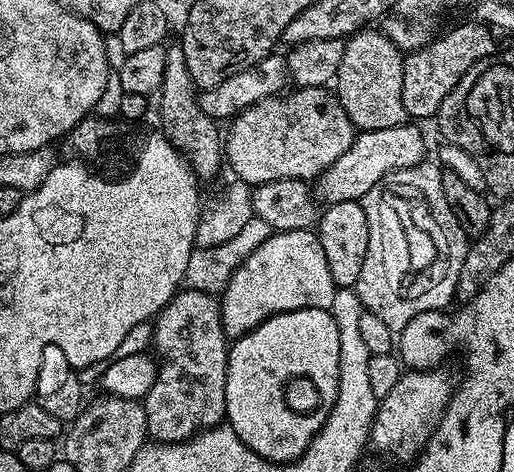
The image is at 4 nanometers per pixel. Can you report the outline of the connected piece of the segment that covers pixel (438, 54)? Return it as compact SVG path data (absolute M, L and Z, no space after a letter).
M468 19L464 25L459 25L456 29L449 30L448 33L440 32L435 40L425 47L410 50L403 58L403 74L401 75L401 103L405 103L408 118L434 118L439 112L445 95L449 95L449 91L453 91L453 87L457 87L457 83L465 75L465 71L469 71L469 67L473 67L481 59L490 57L492 53L496 52L497 44L495 45L494 36L496 37L496 34L488 26L474 19Z

